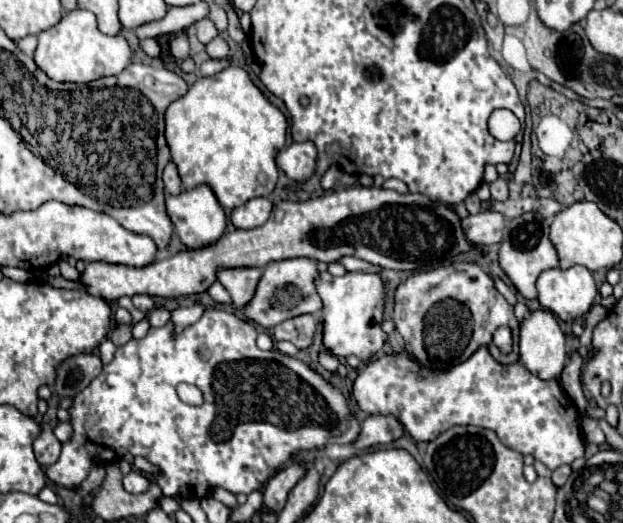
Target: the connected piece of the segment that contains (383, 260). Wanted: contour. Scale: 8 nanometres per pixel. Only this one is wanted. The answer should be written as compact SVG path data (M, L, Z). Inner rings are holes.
M352 186L352 188L334 190L316 200L312 198L306 202L278 202L278 204L274 204L268 222L258 228L234 230L234 232L222 234L222 238L210 246L202 246L196 250L184 250L166 260L154 260L152 264L148 264L144 268L90 262L86 266L80 282L86 286L88 294L100 296L104 300L118 300L120 296L134 296L134 294L176 298L176 296L206 292L208 286L216 280L216 272L220 268L238 268L238 266L264 268L268 262L288 260L288 258L298 258L298 256L306 256L306 258L320 260L320 262L340 260L342 256L356 256L356 258L362 258L380 268L394 268L394 270L406 270L406 272L428 272L430 268L442 266L446 260L456 258L458 254L464 254L474 248L476 246L464 236L464 230L460 228L460 216L452 206L432 200L424 194L414 194L414 192L400 194L396 190L384 190L384 188L376 188L376 186L372 186L372 188Z

